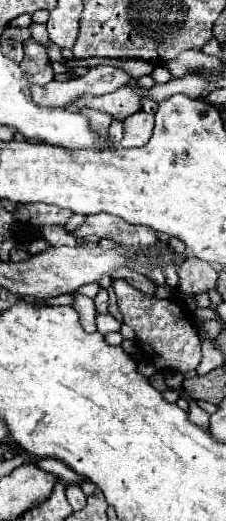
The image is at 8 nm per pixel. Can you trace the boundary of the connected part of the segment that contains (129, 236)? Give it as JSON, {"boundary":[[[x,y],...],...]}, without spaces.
{"boundary":[[[95,214],[95,216],[87,216],[85,222],[75,230],[77,238],[85,238],[89,234],[97,234],[101,238],[109,238],[117,244],[139,244],[139,246],[147,246],[147,244],[157,244],[157,232],[149,226],[131,226],[125,220],[119,220],[115,216],[107,216],[107,214]]]}

